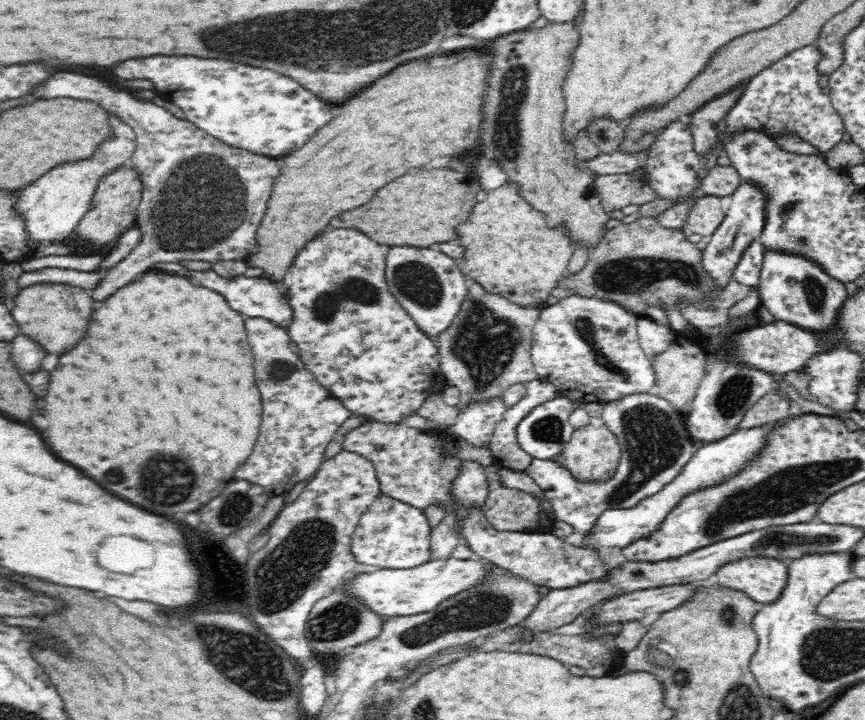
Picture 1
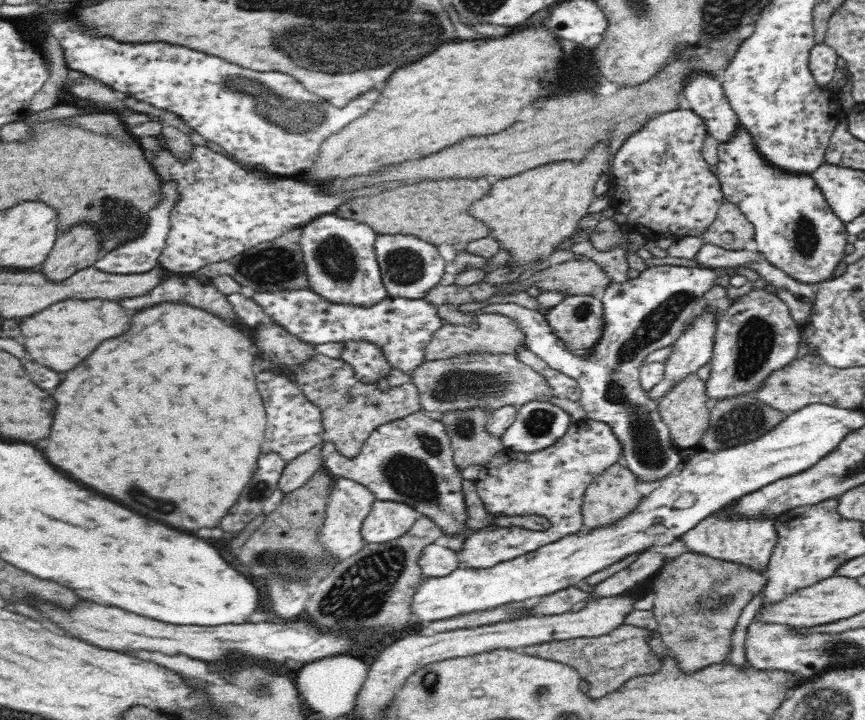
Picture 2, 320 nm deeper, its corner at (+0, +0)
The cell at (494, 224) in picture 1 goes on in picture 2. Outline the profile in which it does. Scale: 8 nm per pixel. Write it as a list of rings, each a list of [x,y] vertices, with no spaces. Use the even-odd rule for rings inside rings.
[[[609,138],[600,140],[580,162],[558,160],[525,170],[519,175],[498,179],[486,198],[474,202],[470,214],[486,222],[494,238],[512,253],[510,262],[513,266],[526,267],[538,258],[550,257],[575,232],[587,209],[597,199],[594,186],[607,171],[612,158],[610,143]]]

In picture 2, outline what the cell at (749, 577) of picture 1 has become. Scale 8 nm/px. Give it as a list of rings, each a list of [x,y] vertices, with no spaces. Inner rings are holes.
[[[736,501],[728,502],[716,510],[694,528],[682,534],[680,540],[692,551],[719,560],[729,560],[738,565],[746,565],[754,570],[765,572],[774,548],[778,542],[775,518],[769,516],[742,517],[732,511]]]

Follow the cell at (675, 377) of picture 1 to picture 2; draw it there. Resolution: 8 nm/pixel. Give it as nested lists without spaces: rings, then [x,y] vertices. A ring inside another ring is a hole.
[[[696,373],[686,375],[669,393],[657,404],[658,415],[670,433],[670,441],[678,450],[698,448],[698,444],[709,427],[709,410],[705,406],[708,400],[705,384]]]

